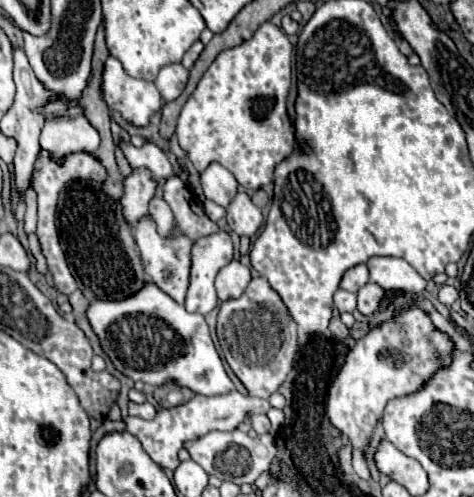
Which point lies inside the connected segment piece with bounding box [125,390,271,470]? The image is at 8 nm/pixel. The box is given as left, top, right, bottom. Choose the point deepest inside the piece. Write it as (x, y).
(162, 438)

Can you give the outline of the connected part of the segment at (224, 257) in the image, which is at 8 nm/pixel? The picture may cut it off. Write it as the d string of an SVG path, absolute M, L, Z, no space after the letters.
M213 232L193 242L191 278L185 308L197 314L209 314L219 298L213 286L215 274L233 260L233 244L227 232Z

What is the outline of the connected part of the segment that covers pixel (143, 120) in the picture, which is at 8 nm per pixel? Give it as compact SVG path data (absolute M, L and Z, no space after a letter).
M113 56L105 62L103 96L111 110L121 112L135 126L149 124L149 118L161 110L161 96L155 84L125 74L121 62Z

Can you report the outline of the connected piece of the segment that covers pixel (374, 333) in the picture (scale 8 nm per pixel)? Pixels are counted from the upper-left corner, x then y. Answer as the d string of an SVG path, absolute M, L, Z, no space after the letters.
M409 308L399 316L371 328L349 350L346 362L329 388L327 416L341 434L345 434L353 446L353 470L363 480L371 480L371 472L365 458L365 448L373 436L383 408L389 400L417 392L441 366L449 366L453 360L453 338L435 328L429 314L421 308Z

